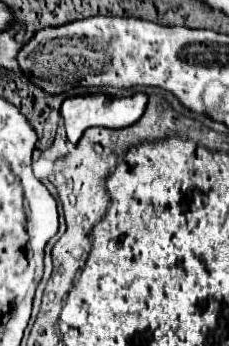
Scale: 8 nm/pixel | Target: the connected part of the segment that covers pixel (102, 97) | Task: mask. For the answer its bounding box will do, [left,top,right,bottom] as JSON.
[61,91,147,145]

